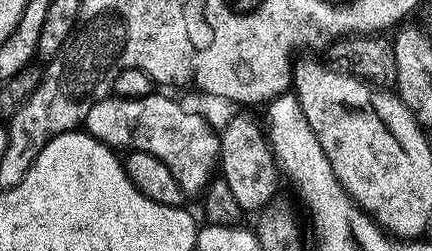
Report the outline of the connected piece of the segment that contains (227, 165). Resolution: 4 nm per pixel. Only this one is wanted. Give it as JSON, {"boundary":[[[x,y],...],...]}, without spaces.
{"boundary":[[[236,116],[225,126],[224,132],[222,128],[219,137],[218,172],[219,175],[224,177],[226,186],[230,186],[230,190],[234,194],[234,202],[238,202],[241,213],[253,212],[253,214],[256,214],[269,207],[275,201],[272,199],[276,196],[278,169],[261,129],[259,132],[250,121]]]}

